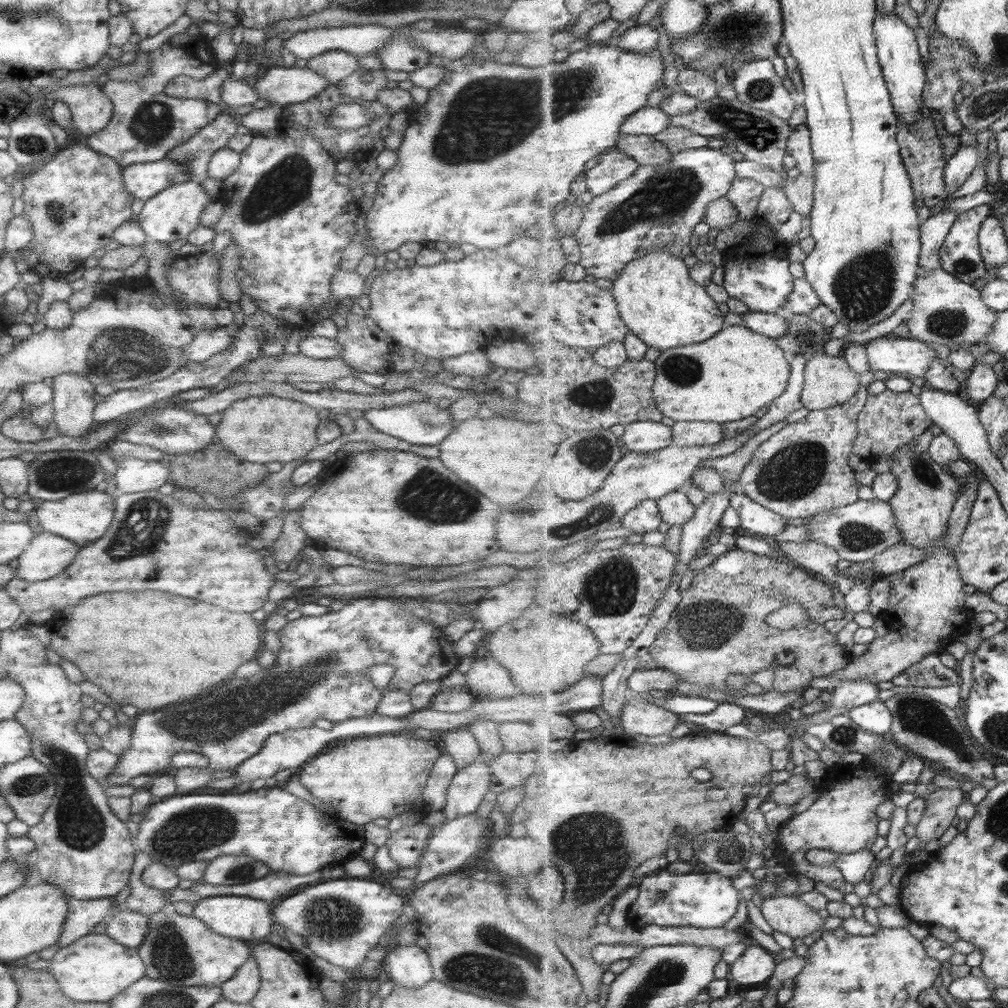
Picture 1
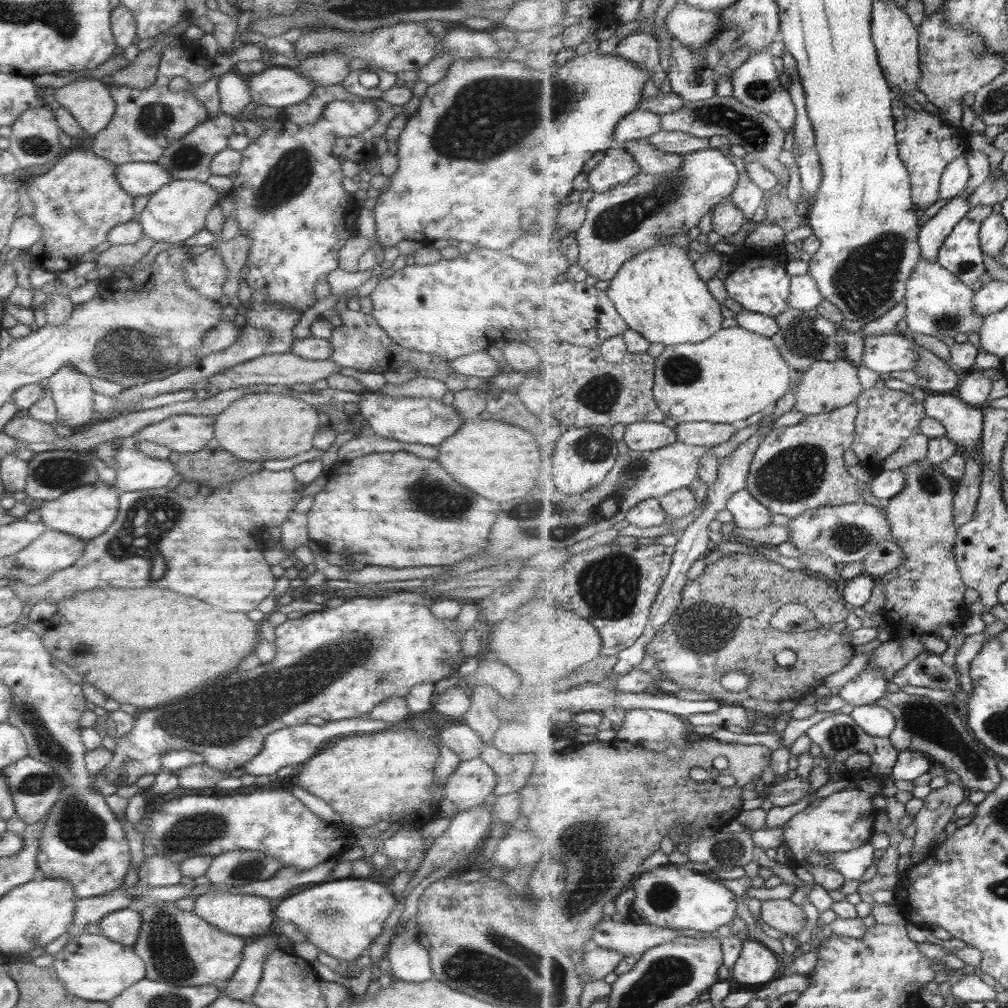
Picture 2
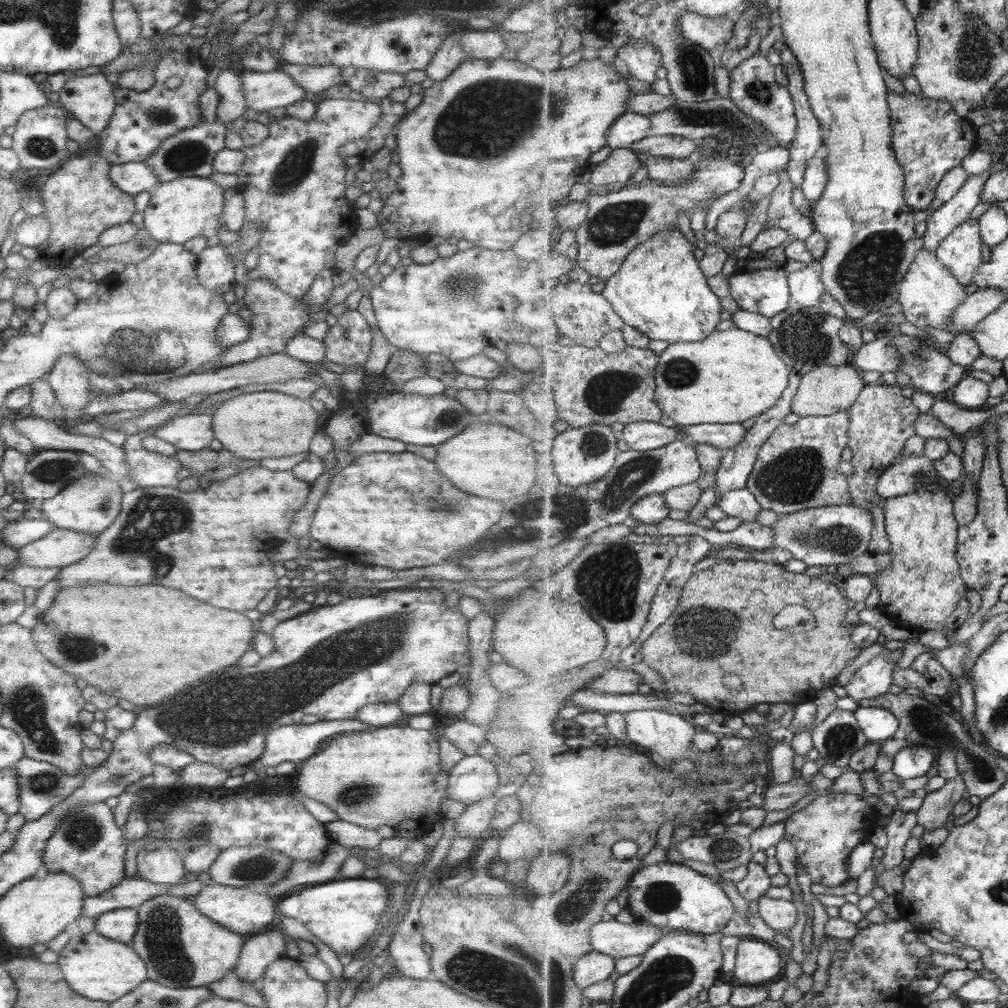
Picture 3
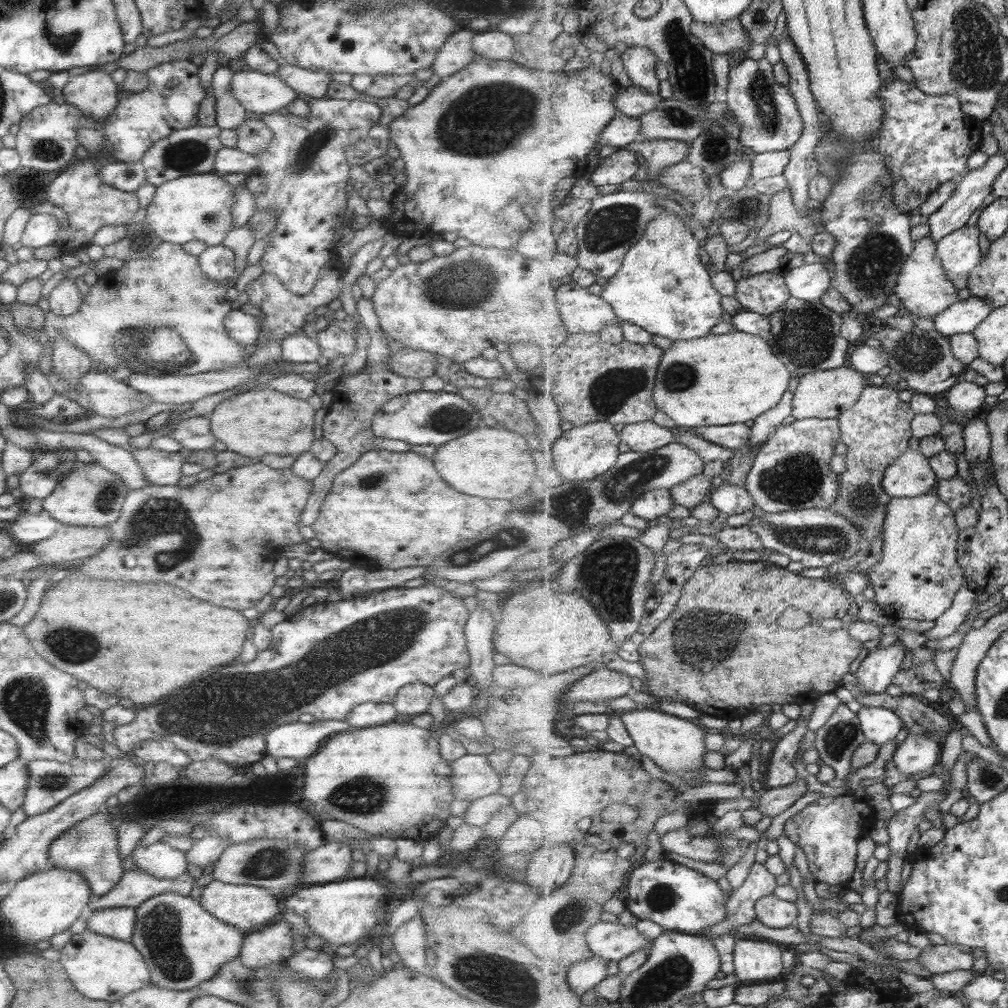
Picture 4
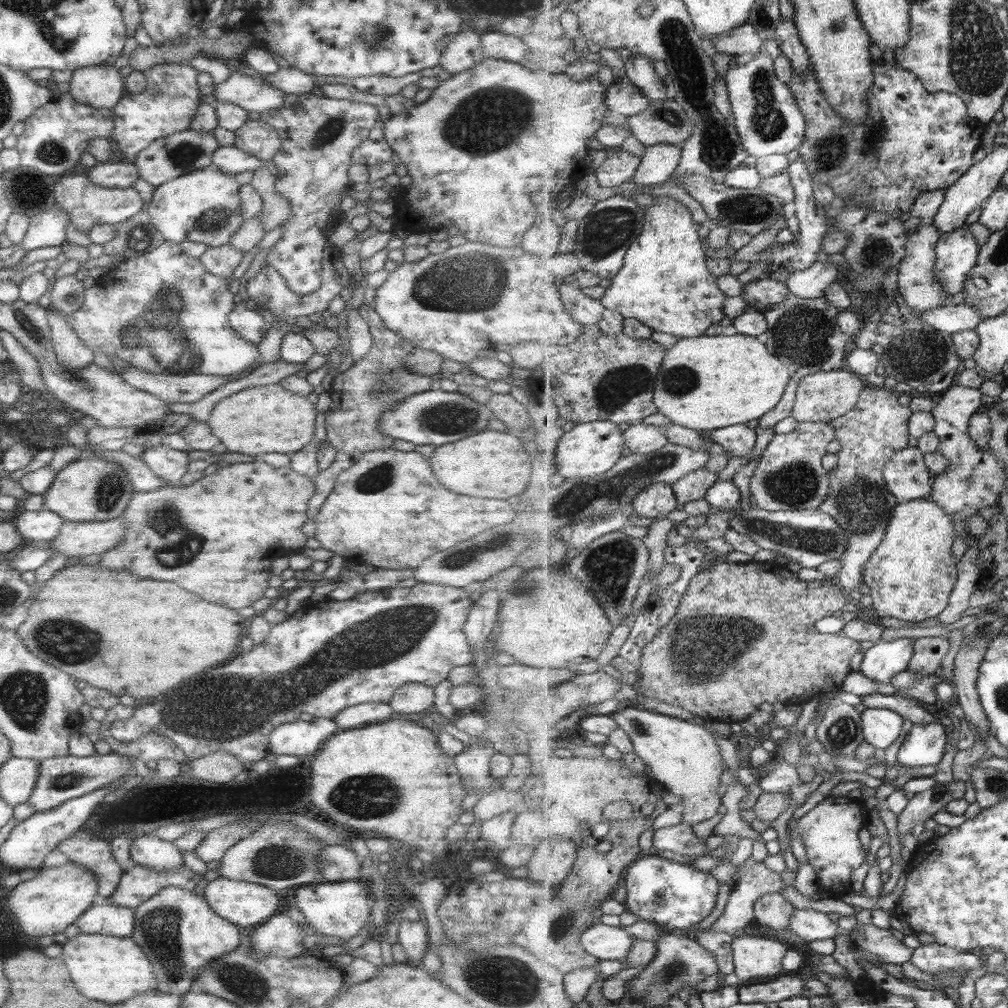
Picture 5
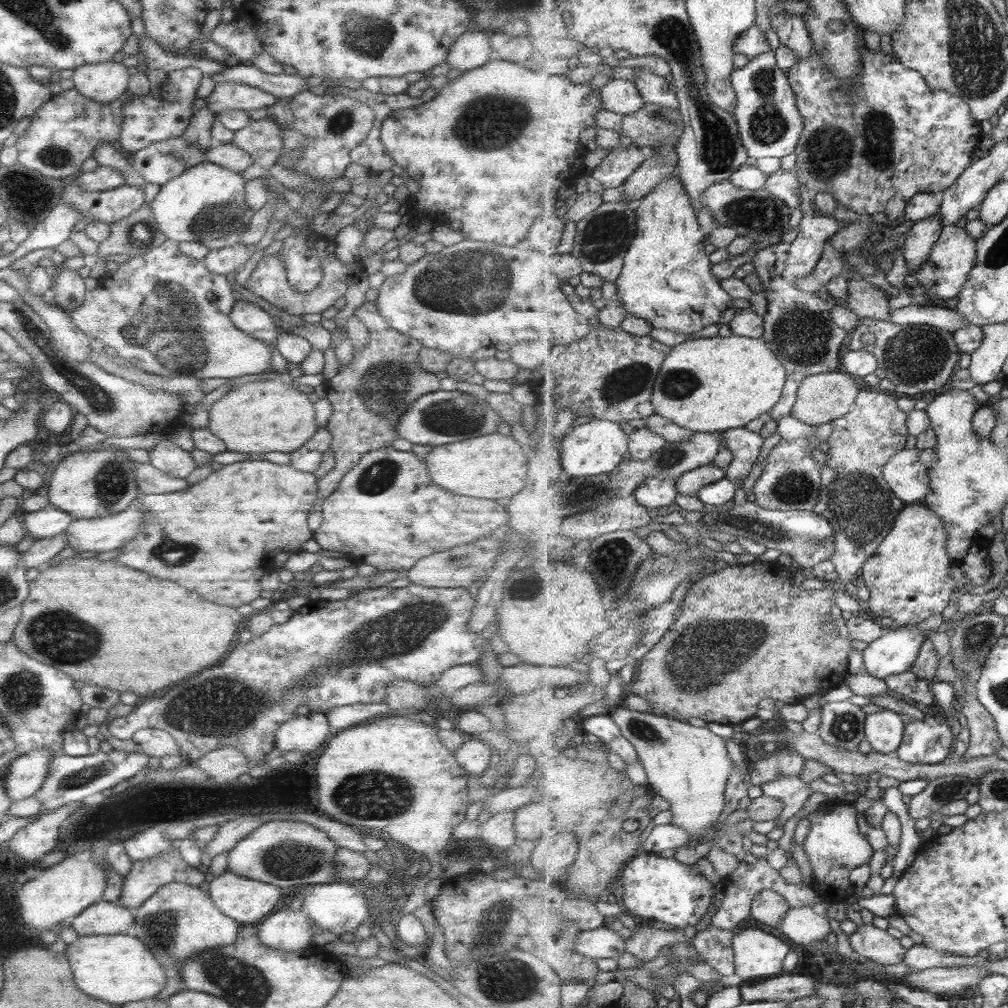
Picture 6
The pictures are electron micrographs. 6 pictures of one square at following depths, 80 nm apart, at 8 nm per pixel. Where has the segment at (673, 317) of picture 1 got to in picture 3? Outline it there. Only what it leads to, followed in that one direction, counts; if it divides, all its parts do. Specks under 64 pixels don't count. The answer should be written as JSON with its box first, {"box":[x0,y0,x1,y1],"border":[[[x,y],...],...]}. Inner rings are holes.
{"box":[601,225,724,342],"border":[[[669,225],[631,252],[620,271],[607,280],[601,293],[626,324],[638,328],[652,341],[701,342],[717,330],[724,308],[722,298],[711,289],[700,261],[693,256],[695,249],[695,244],[691,244],[678,227]]]}

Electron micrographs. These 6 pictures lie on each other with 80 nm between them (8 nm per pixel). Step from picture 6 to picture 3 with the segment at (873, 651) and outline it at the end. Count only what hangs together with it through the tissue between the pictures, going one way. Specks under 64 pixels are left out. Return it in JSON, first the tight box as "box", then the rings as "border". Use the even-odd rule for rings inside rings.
{"box":[846,652,899,704],"border":[[[883,652],[861,666],[846,684],[847,696],[856,704],[888,694],[894,683],[894,672],[899,670],[897,662],[891,662]]]}

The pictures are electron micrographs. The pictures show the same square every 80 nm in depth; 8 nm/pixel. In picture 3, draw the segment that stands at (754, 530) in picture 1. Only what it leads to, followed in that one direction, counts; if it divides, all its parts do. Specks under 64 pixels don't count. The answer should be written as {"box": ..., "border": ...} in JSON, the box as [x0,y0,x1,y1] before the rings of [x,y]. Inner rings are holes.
{"box":[717,488,763,522],"border":[[[747,488],[726,492],[725,495],[718,497],[717,505],[727,512],[728,516],[735,516],[742,522],[751,522],[757,520],[763,506],[757,501],[757,498]]]}

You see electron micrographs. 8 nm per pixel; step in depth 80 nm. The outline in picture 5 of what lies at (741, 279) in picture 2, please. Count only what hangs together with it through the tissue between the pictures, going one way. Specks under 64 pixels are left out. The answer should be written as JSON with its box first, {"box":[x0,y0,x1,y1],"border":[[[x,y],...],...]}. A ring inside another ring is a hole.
{"box":[743,276,791,314],"border":[[[761,276],[745,285],[743,299],[749,303],[750,309],[765,314],[775,304],[787,301],[787,295],[789,294],[791,294],[790,289],[786,283]]]}

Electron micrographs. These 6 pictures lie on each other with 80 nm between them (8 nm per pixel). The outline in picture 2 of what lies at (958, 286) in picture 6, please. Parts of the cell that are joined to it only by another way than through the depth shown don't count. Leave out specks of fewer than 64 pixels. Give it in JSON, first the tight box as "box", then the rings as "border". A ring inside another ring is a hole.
{"box":[939,205,993,286],"border":[[[993,205],[973,207],[963,221],[955,226],[939,252],[939,264],[956,274],[968,286],[984,282],[988,275],[980,232],[983,222],[991,214]]]}

